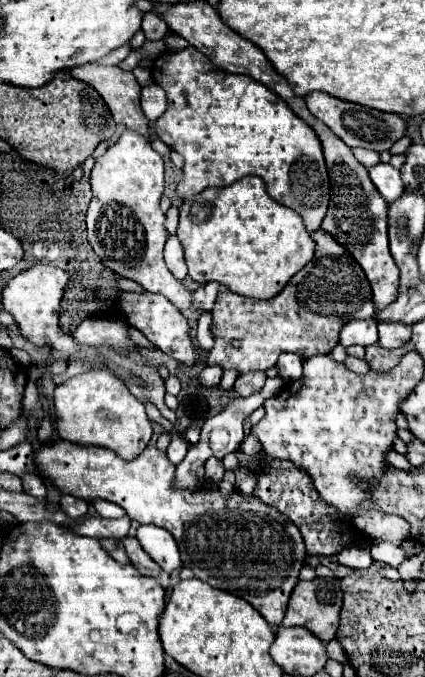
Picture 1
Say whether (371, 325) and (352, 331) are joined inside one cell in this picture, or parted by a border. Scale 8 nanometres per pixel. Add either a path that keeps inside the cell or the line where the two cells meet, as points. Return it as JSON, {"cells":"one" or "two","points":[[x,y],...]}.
{"cells":"one","points":[[372,326],[369,334]]}

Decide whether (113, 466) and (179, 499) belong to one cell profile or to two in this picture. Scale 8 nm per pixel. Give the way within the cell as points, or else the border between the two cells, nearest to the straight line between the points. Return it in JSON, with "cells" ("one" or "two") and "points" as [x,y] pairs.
{"cells":"one","points":[[168,512]]}

